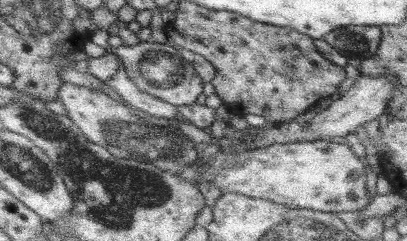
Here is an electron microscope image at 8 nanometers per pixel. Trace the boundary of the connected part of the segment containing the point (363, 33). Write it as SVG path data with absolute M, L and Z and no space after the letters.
M344 26L325 35L322 40L329 43L347 60L364 61L371 59L381 42L382 31L377 26Z

